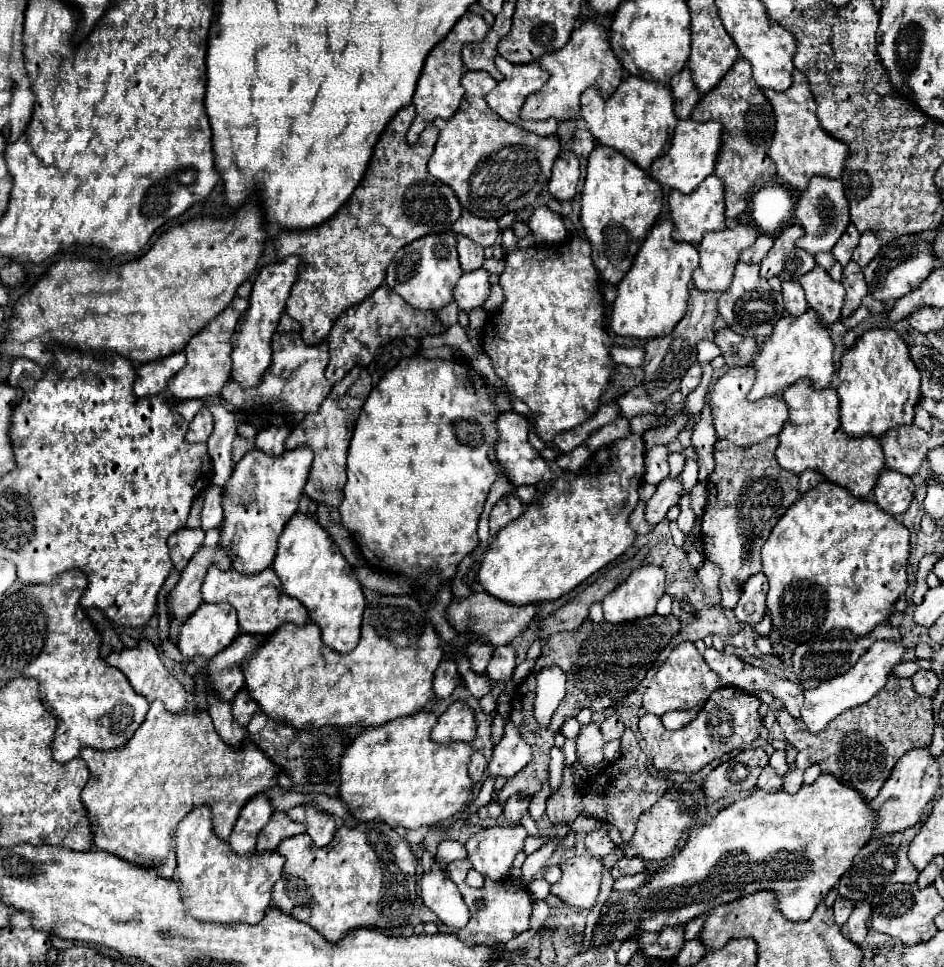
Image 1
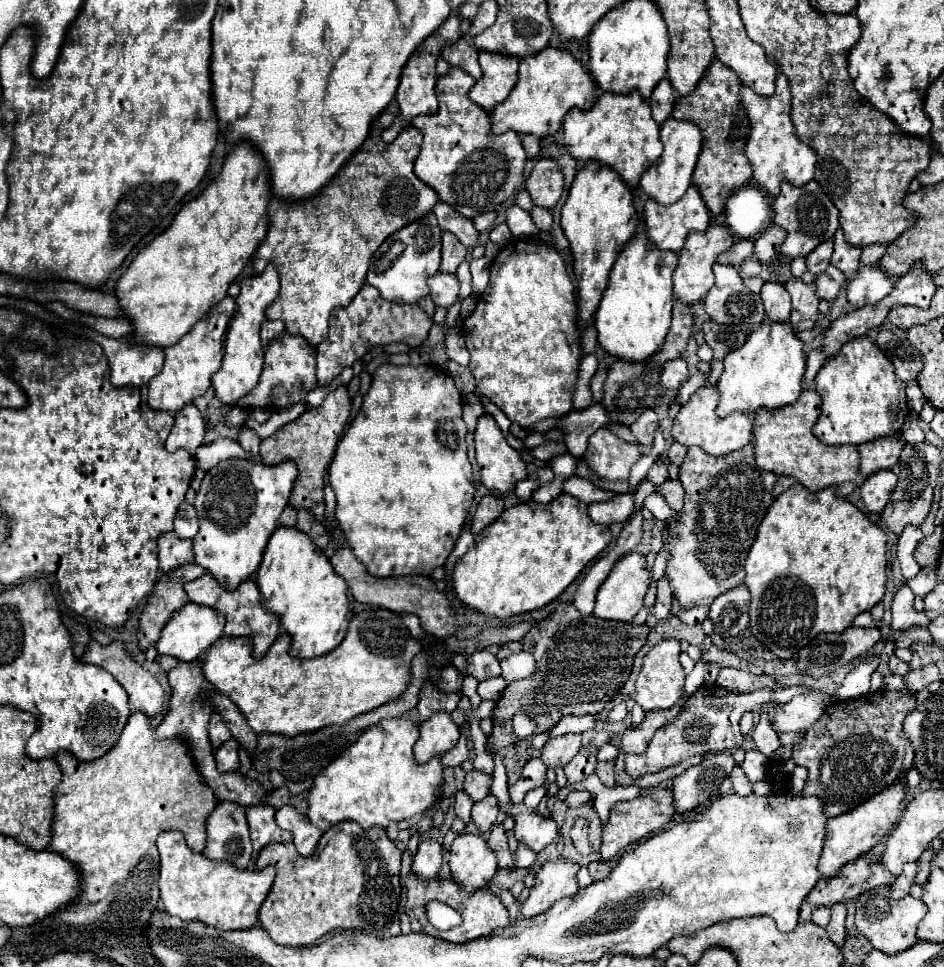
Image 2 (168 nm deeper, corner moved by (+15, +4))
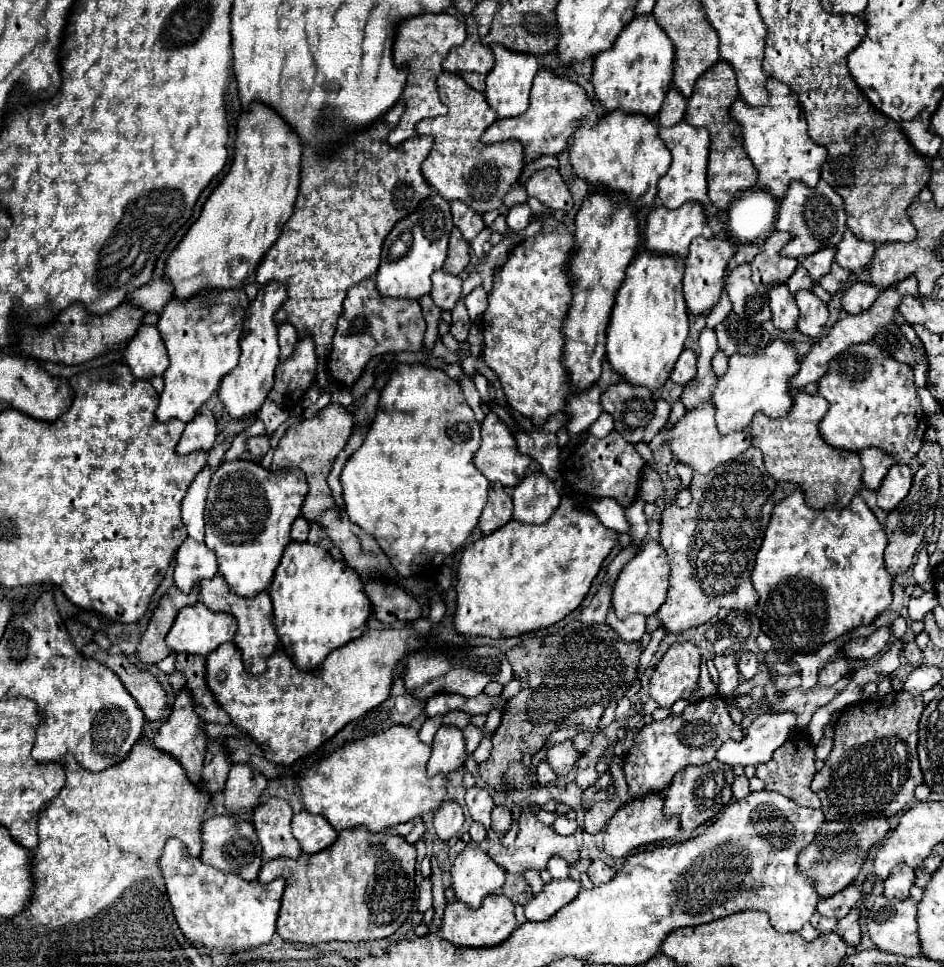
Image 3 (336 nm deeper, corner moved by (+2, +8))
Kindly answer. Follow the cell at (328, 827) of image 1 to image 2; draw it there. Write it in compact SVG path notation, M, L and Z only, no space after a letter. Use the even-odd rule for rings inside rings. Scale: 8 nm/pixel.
M284 805L276 811L276 823L280 829L290 831L294 837L294 845L300 855L310 857L318 845L318 839L322 837L320 829L316 829L306 815L298 813L294 807Z

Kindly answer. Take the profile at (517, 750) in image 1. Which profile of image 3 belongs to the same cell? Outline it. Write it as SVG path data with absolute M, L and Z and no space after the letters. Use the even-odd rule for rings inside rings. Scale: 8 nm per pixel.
M469 787L467 795L465 795L465 803L467 809L471 813L473 819L481 821L485 825L485 829L489 831L491 827L491 809L493 809L493 797L491 797L491 789L489 787Z

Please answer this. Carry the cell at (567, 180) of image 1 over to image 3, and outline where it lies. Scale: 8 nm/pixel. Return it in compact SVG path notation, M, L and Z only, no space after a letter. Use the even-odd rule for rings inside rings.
M553 167L531 175L527 181L527 193L529 197L539 199L551 211L569 213L573 207L571 191L563 181L563 177L559 175L559 171Z

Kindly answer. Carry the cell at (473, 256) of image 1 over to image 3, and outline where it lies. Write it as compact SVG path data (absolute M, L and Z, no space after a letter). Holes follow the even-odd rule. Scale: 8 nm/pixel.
M455 227L451 231L451 239L449 239L449 255L447 261L443 265L443 269L451 271L451 273L461 273L471 261L471 245L463 239L461 231Z

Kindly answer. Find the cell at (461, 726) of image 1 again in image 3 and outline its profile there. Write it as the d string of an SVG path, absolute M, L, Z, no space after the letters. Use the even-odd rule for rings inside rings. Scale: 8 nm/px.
M441 725L433 739L433 751L427 763L427 775L451 773L467 759L463 729L455 725Z

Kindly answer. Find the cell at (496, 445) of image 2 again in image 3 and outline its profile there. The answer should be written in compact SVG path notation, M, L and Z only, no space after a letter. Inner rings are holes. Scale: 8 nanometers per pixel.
M493 411L481 423L481 439L483 443L475 453L475 467L491 483L515 487L525 477L531 457L519 453L515 437Z

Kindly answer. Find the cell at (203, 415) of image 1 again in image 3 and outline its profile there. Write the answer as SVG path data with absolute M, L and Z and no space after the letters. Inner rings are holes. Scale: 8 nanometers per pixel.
M211 411L197 413L193 421L187 423L179 443L177 443L177 453L179 455L189 455L193 451L209 451L215 443L217 427L215 427L215 417Z

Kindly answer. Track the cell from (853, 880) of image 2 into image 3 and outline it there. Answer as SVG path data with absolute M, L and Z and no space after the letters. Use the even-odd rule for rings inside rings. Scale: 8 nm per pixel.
M849 885L845 887L841 893L835 893L833 897L823 897L819 903L817 903L817 911L823 915L823 917L835 917L835 919L841 919L849 913L849 909L861 899L861 891L857 885Z

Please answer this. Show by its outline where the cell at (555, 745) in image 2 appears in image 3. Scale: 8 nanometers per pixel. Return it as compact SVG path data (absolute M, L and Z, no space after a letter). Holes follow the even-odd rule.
M573 741L555 743L549 749L549 753L547 753L547 761L549 761L549 765L555 769L555 773L559 777L567 775L575 767L575 763L579 761L579 757L581 757L581 753L573 747Z

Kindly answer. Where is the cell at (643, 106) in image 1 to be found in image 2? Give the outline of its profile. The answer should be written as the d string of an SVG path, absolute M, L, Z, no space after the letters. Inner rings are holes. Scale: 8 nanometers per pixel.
M602 93L590 111L572 109L566 113L562 143L576 161L598 161L600 165L616 171L622 181L634 189L638 187L642 173L654 165L662 153L660 129L650 113L648 101L638 93Z

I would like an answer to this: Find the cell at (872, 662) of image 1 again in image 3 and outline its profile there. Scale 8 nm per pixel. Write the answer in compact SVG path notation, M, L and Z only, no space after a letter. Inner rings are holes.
M795 711L761 713L741 741L725 741L717 751L717 761L727 765L759 765L767 763L777 747L785 743L797 727Z

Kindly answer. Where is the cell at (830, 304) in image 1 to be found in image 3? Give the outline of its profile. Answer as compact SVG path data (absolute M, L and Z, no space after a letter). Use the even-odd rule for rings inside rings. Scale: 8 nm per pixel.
M797 291L795 297L797 297L799 311L801 311L797 329L807 337L813 337L813 339L819 337L829 317L827 305L813 291Z

